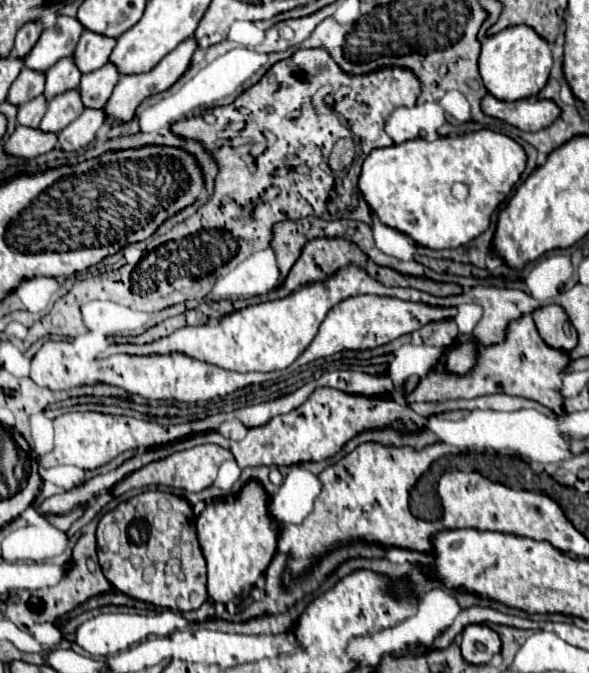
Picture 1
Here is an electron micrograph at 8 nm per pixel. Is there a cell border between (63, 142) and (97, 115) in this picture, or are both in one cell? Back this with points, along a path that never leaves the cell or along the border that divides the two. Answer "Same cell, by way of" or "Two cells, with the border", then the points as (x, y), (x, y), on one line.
Same cell, by way of (83, 121)

